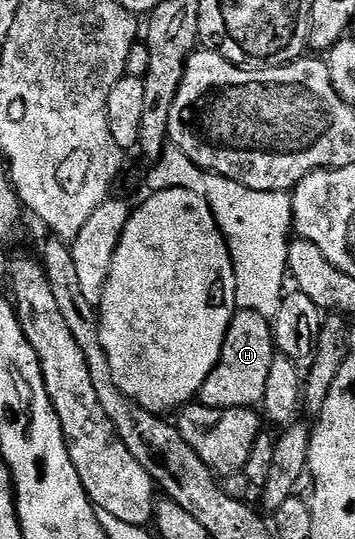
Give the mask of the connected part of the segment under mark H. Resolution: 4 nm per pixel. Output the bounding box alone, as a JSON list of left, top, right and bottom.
[200,310,276,411]

